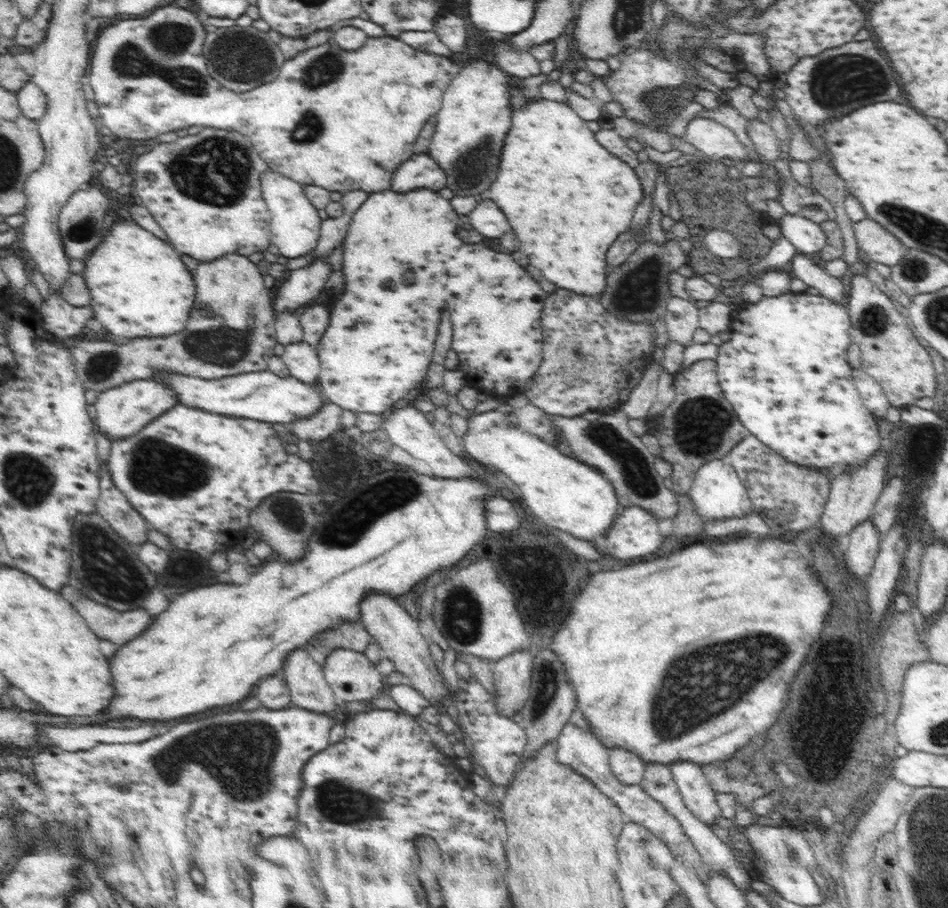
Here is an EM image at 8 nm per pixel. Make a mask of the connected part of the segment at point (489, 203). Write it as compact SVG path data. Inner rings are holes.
M484 197L467 214L468 227L484 234L486 238L500 238L504 232L510 230L510 224L506 216L500 212L500 208L494 204L493 199Z

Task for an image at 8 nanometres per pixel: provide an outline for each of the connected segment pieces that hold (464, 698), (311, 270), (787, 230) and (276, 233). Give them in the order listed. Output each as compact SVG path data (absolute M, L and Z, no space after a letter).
M462 678L458 680L458 692L455 693L455 705L462 730L466 731L472 740L476 761L482 764L491 785L507 788L519 768L526 742L525 730L519 720L502 716L495 705L494 695L491 695L476 681L476 678Z
M318 256L308 266L293 270L290 277L278 288L274 300L277 312L293 312L316 298L332 273L327 256Z
M786 213L776 222L781 234L789 240L796 250L802 254L818 252L827 241L823 228L816 222L802 217L800 214Z
M276 170L266 172L260 182L263 199L271 212L270 240L278 248L278 254L295 259L311 253L316 248L323 220L318 215L318 209L305 195L303 185Z

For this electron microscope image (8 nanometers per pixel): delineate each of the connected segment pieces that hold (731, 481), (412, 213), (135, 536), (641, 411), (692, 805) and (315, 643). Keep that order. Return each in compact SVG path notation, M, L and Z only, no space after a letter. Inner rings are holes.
M727 459L712 460L704 464L699 472L696 472L688 495L695 511L709 522L724 518L738 518L754 512L746 487Z
M418 188L416 190L410 190L410 192L394 192L393 190L386 190L386 192L376 192L376 194L368 193L368 198L364 200L364 204L362 204L362 206L360 206L360 208L354 212L354 216L352 216L351 223L349 224L349 228L343 242L344 252L341 272L344 274L345 278L346 294L344 294L344 296L346 296L346 298L344 298L344 300L340 300L340 298L338 298L338 300L336 300L336 304L332 306L332 310L330 310L329 313L330 324L328 325L328 330L326 330L326 333L324 333L324 336L322 336L320 343L315 347L321 365L319 382L321 385L322 394L327 402L332 402L334 405L341 407L343 410L346 409L356 413L368 412L381 414L386 412L386 410L392 410L392 408L396 407L401 401L403 402L403 398L410 392L410 390L412 390L412 388L416 388L419 393L421 393L423 388L421 387L422 378L428 374L428 369L434 354L438 328L440 328L441 316L446 314L447 316L449 315L450 318L450 314L448 314L448 304L456 302L456 288L460 288L460 284L456 284L456 280L452 280L452 276L448 276L448 266L450 266L450 264L448 264L448 260L456 260L456 256L460 256L460 248L470 248L470 244L463 242L462 239L460 239L460 236L457 235L457 232L460 232L460 229L464 226L464 223L459 218L460 216L458 216L458 213L454 210L451 202L439 195L438 191L430 188Z
M99 465L100 496L96 510L108 524L129 543L142 544L147 541L150 529L144 517L128 502L126 495L112 483L110 472L105 465Z
M652 362L644 371L642 380L633 388L629 398L619 407L630 418L644 419L647 411L655 403L658 392L658 377L664 371L663 367Z
M679 760L669 764L676 786L690 813L702 824L717 825L722 817L720 806L716 803L716 793L706 780L699 764Z
M359 620L358 622L344 622L340 626L318 633L304 645L304 648L314 661L323 666L325 658L335 648L344 647L352 651L364 652L372 641L374 642L374 639Z

